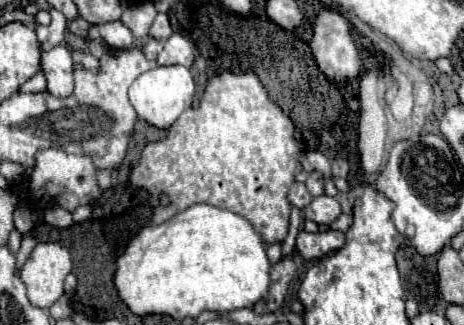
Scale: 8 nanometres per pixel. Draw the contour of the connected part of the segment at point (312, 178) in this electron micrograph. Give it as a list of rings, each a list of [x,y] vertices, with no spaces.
[[[318,170],[310,172],[310,176],[308,176],[308,180],[306,180],[306,188],[310,190],[312,196],[324,194],[324,182],[322,182],[322,174],[320,174]]]

